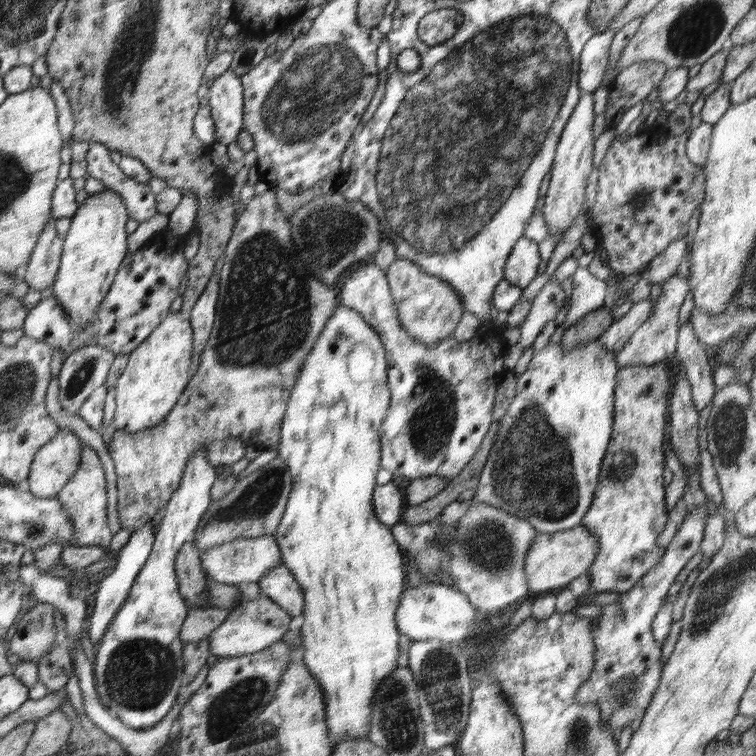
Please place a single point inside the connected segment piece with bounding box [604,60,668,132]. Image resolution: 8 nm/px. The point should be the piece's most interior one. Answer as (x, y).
(633, 84)

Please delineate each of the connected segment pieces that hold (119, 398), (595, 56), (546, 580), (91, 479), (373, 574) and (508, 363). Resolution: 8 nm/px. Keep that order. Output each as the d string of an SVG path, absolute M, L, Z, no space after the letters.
M178 312L168 313L150 336L130 352L127 366L113 386L116 408L112 424L116 431L136 434L157 426L168 416L190 380L192 347L193 328L187 315Z
M606 31L592 36L579 58L579 87L594 93L601 86L609 62L609 49L616 33Z
M578 526L554 533L538 533L528 548L524 572L531 596L547 594L554 588L566 587L574 578L587 572L598 553L596 536L585 527Z
M82 442L82 457L81 464L77 472L74 472L73 479L69 481L63 488L61 493L56 497L61 502L61 508L65 509L65 514L68 516L72 526L72 538L76 540L71 542L72 545L78 547L102 546L109 548L112 540L112 532L108 525L108 512L106 504L106 478L104 478L104 468L96 456L96 451L87 444Z
M344 305L336 306L334 313L326 326L320 331L312 351L306 355L306 360L300 375L290 391L290 397L286 403L286 412L282 421L280 431L280 444L278 445L278 457L282 459L288 472L293 477L292 489L287 501L287 506L281 519L278 529L273 534L277 540L278 547L282 554L283 565L292 571L292 574L302 590L304 590L304 625L300 629L302 633L302 649L304 649L304 665L310 669L312 677L320 681L322 691L324 691L324 701L326 701L326 725L328 725L328 735L333 742L340 741L340 737L348 739L366 739L368 737L368 725L370 725L370 705L372 705L372 695L376 693L376 687L390 675L390 671L398 664L398 638L399 632L396 629L395 615L396 607L400 604L400 595L404 591L407 575L404 574L405 566L402 554L394 539L392 530L387 525L381 524L374 513L373 493L376 489L376 474L380 470L380 428L386 418L390 406L390 387L388 387L388 361L386 361L386 351L380 335L366 323L358 311Z
M554 280L549 281L541 288L531 301L528 315L519 326L520 339L516 344L510 346L508 354L503 356L501 366L505 371L511 371L516 366L524 350L532 346L544 325L555 318L557 312L564 305L564 298L566 298L566 292L562 289L562 284Z

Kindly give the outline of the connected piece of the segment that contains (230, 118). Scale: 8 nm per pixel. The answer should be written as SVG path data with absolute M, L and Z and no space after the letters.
M234 72L220 74L209 87L208 102L215 124L215 141L228 146L243 129L243 87Z

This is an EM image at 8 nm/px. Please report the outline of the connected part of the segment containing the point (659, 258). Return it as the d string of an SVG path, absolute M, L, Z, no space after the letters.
M680 237L666 247L666 250L656 255L641 273L641 278L646 279L652 285L663 285L671 277L674 277L678 272L680 262L685 260L687 256L686 239Z

